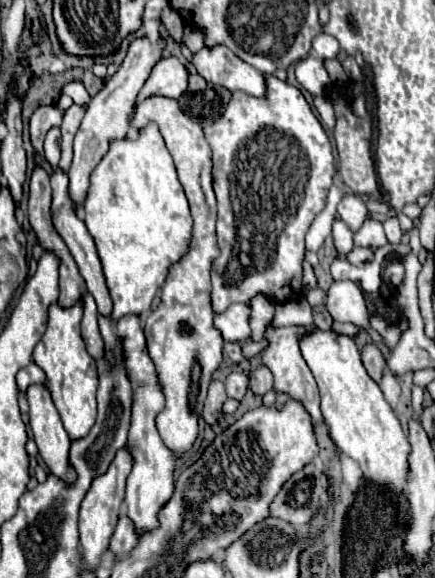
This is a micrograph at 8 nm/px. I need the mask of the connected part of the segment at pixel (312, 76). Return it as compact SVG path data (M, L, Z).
M305 57L297 61L295 77L301 83L301 87L307 89L311 95L325 95L331 85L331 79L327 75L327 69L323 67L323 61L315 57Z

